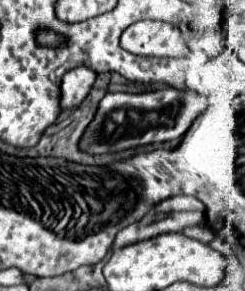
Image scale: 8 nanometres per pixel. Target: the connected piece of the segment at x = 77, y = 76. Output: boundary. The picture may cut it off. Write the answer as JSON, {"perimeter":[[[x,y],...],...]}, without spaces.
{"perimeter":[[[78,67],[78,69],[68,71],[62,79],[62,85],[60,85],[60,91],[62,91],[62,99],[60,99],[62,105],[60,107],[62,107],[62,111],[78,107],[86,99],[94,81],[96,81],[96,73],[86,69],[86,67]]]}

